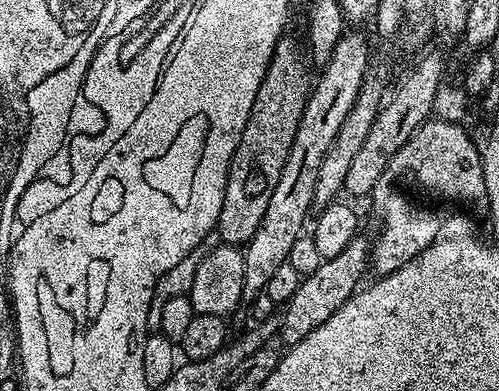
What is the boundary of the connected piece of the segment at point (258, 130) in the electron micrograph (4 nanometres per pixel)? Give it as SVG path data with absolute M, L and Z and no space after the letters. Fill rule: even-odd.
M290 34L279 37L275 52L271 55L269 66L265 70L265 78L253 98L253 110L245 122L245 130L241 130L241 138L231 155L231 164L227 168L227 185L225 198L221 202L221 214L217 225L219 240L232 246L245 246L257 234L257 226L261 226L261 218L265 218L265 209L269 206L269 198L273 198L273 190L281 178L281 170L285 170L285 158L289 158L289 150L293 138L297 134L297 126L301 122L301 114L307 105L307 98L313 87L313 76L307 73L309 60L299 49L299 44Z

